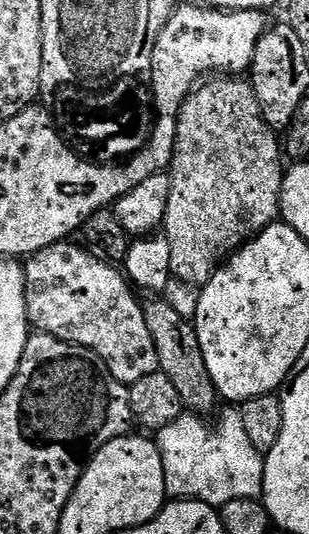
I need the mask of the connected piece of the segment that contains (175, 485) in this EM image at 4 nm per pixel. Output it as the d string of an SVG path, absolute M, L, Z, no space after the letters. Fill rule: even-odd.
M226 407L214 428L201 419L194 413L182 413L157 434L169 496L198 499L217 509L230 501L259 498L264 489L265 456L246 433L241 410Z

